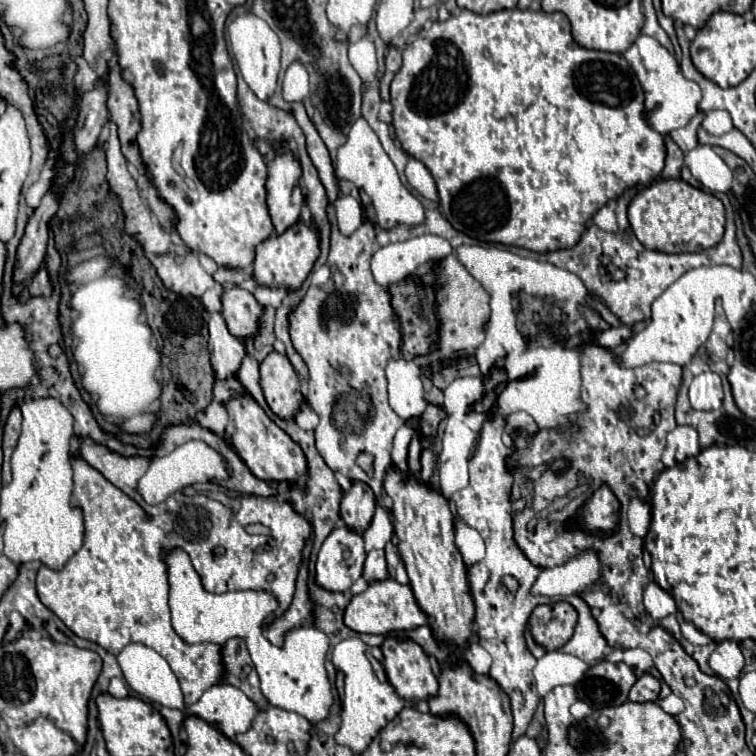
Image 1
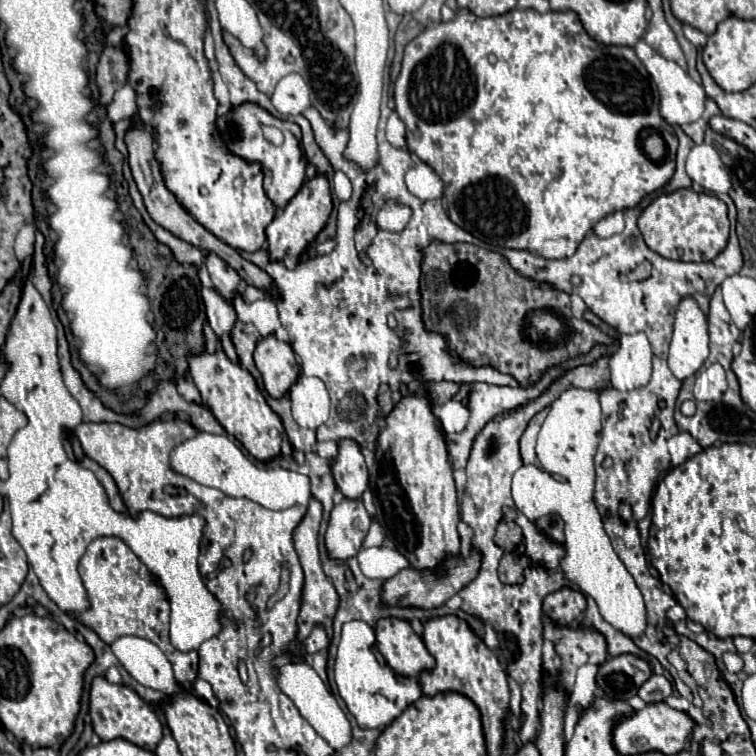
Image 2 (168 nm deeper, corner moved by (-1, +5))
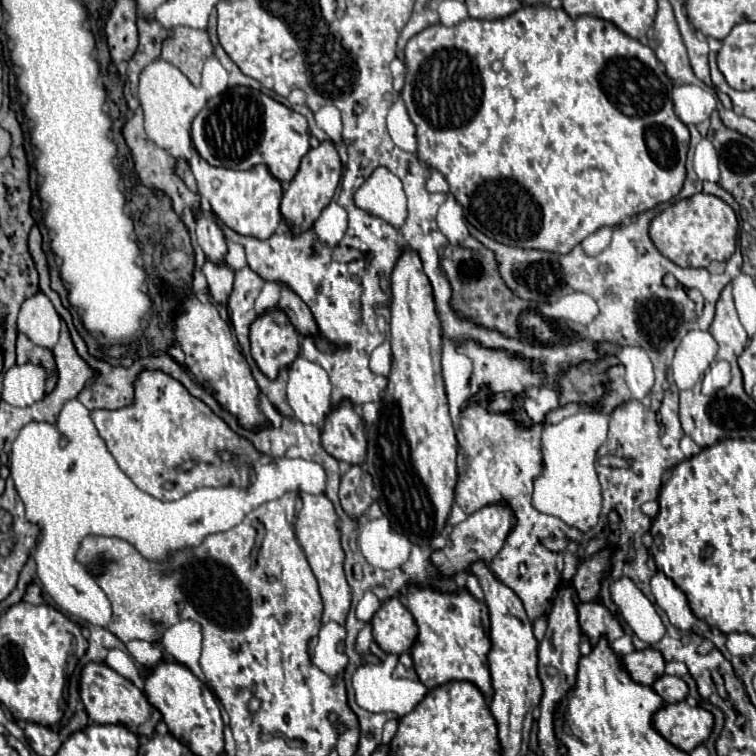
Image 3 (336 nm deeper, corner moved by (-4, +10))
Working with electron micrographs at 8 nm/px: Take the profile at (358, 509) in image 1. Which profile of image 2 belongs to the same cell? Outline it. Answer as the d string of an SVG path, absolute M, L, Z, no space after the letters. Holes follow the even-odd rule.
M338 442L338 458L332 462L332 474L344 498L362 498L362 494L368 490L368 474L364 456L356 442Z

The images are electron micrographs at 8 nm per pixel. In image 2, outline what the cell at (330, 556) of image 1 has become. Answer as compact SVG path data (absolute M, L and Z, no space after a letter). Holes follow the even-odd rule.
M342 500L334 506L326 530L326 552L330 558L346 562L362 548L362 540L370 528L370 516L362 500Z

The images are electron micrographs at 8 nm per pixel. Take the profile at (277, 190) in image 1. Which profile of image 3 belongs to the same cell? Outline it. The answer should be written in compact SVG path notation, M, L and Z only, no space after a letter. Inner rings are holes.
M231 87L211 97L191 123L191 141L195 151L213 167L251 169L263 163L279 181L291 181L301 157L309 151L307 119L251 87ZM297 127L303 127L305 135Z

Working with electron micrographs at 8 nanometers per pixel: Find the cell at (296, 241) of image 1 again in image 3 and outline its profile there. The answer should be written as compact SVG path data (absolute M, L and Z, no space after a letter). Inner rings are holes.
M321 141L317 147L307 151L307 155L301 159L297 175L293 177L293 181L289 183L289 187L285 189L283 199L281 199L281 213L283 213L285 221L291 223L293 233L301 233L301 231L313 227L313 223L317 221L323 207L333 199L333 195L339 187L341 175L343 175L343 163L341 163L341 157L339 157L333 141Z

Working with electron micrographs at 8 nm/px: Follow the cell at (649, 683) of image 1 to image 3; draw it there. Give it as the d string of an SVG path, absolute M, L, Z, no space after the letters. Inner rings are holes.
M671 675L659 677L651 687L663 697L665 703L685 701L685 697L687 697L687 693L689 693L687 683L685 683L683 679L679 679L679 677L671 677Z

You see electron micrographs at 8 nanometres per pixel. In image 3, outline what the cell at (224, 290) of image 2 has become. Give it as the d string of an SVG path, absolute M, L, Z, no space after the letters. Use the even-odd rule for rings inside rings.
M199 209L199 215L195 221L197 221L197 241L203 247L205 255L211 261L221 263L225 259L225 253L227 253L227 241L223 237L221 227L215 223L213 215L207 217L203 213L203 209Z

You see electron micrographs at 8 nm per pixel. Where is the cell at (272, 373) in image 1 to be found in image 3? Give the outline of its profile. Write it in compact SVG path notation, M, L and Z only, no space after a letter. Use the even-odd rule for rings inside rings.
M279 307L265 311L251 323L249 339L251 357L269 379L275 379L279 369L299 357L299 333Z

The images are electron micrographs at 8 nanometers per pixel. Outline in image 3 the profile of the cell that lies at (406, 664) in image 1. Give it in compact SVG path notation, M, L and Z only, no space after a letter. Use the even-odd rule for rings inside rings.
M391 597L381 603L371 619L373 639L385 653L409 653L415 637L417 625L409 609L399 601L399 597Z

